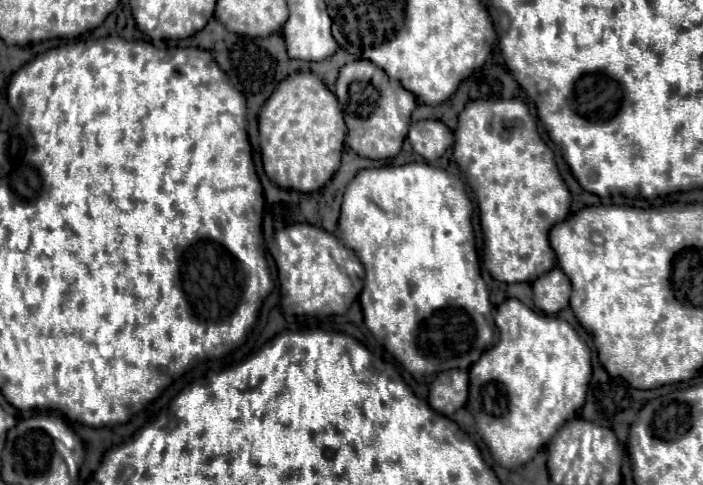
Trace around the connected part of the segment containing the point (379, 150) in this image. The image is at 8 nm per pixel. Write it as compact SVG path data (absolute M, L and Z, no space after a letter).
M358 59L346 63L340 69L336 81L336 97L344 111L344 121L348 125L346 143L348 147L366 159L390 159L402 149L402 141L408 135L410 113L416 107L412 93L390 81L390 77L368 59Z

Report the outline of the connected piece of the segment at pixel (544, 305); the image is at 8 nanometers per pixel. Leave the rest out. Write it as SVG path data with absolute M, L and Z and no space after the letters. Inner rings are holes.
M554 267L552 271L536 279L532 287L534 287L534 303L540 311L554 315L564 307L568 307L572 287L570 287L570 279L562 273L560 267Z

